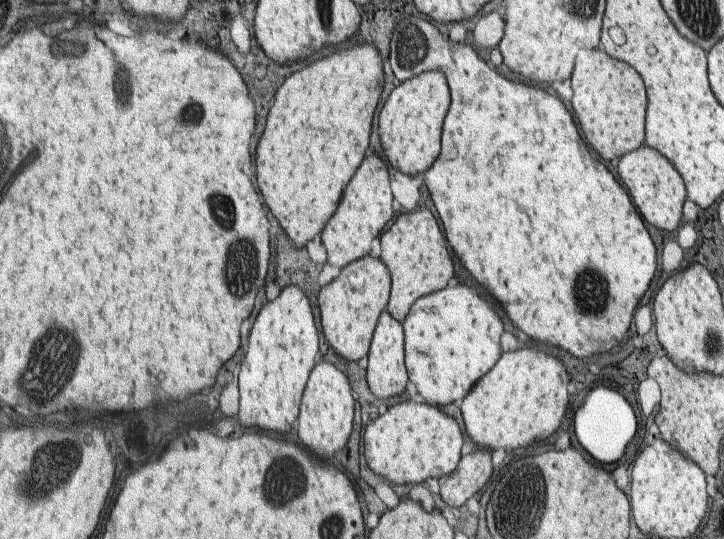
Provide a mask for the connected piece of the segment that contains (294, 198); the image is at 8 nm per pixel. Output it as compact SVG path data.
M360 44L336 49L332 54L308 63L302 70L292 72L276 90L274 104L268 112L262 138L258 142L258 186L266 196L268 208L274 212L280 226L294 248L306 248L306 242L322 232L324 224L338 210L340 196L368 150L374 114L384 86L384 70L380 52L372 44Z

